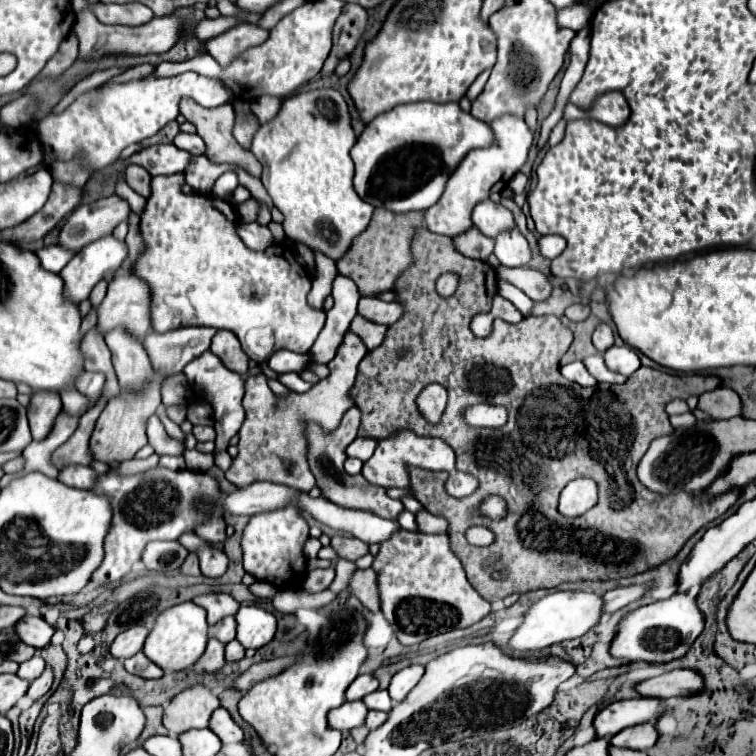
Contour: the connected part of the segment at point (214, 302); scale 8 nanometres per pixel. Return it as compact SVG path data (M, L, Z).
M183 174L153 178L151 196L147 198L141 214L139 230L145 250L137 256L131 270L137 278L149 284L153 330L161 334L181 326L213 326L217 330L231 330L239 338L245 354L255 362L267 360L281 348L309 354L325 324L325 312L307 306L311 280L303 266L295 260L293 252L283 248L283 244L273 244L263 252L249 250L241 238L237 238L237 224L231 220L237 216L233 206L213 196L183 194L179 188L183 182Z

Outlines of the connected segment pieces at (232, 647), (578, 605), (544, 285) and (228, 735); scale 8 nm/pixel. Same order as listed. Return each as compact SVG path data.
M233 640L233 642L229 642L225 646L225 658L227 658L227 662L237 662L243 656L245 656L245 648L237 640Z
M591 590L547 594L545 598L541 598L527 610L525 622L517 628L509 646L511 646L511 650L543 650L557 642L581 638L593 626L597 626L601 614L603 614L603 596L599 596Z
M499 266L497 274L501 280L517 286L519 290L523 290L531 300L539 302L539 300L547 300L553 292L553 286L549 282L549 278L533 268L505 268Z
M217 708L213 714L211 714L211 720L209 720L209 728L221 738L223 744L233 744L233 742L243 742L243 730L231 720L229 712L225 708Z

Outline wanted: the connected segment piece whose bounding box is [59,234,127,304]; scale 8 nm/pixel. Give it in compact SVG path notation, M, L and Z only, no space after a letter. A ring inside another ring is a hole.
M113 234L85 246L59 274L65 284L65 298L73 304L87 300L93 286L107 274L115 272L125 258L127 246Z

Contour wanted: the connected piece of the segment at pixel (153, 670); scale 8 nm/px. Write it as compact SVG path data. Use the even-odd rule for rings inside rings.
M143 652L125 660L125 668L127 668L127 672L141 676L141 678L161 678L163 676L163 670L157 664L153 664Z

